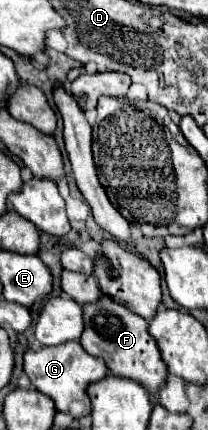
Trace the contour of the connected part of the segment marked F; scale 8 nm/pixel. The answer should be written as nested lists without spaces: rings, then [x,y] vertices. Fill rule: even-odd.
[[[102,296],[96,304],[82,306],[82,310],[86,328],[82,332],[80,344],[84,346],[84,350],[96,358],[102,358],[112,376],[130,378],[144,386],[150,398],[156,398],[168,382],[168,370],[164,366],[154,338],[148,334],[148,322],[108,296]]]

